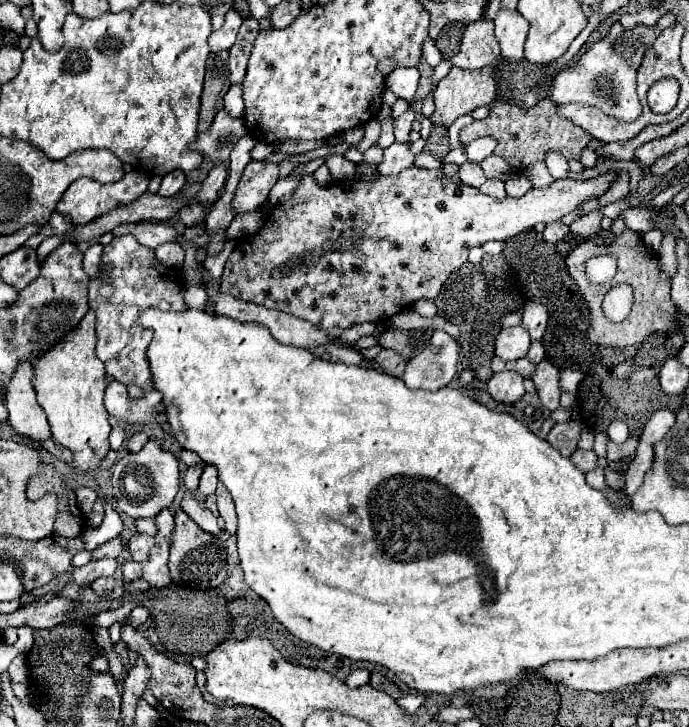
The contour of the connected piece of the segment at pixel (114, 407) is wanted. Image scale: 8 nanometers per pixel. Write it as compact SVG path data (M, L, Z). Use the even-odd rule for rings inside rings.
M110 382L106 386L106 396L104 396L104 406L108 414L132 422L132 424L146 424L146 422L156 422L158 412L154 410L156 404L162 402L162 394L158 390L146 392L142 400L130 400L126 386L122 382Z

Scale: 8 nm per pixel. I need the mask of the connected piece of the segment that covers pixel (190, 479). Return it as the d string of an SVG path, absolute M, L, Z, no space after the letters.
M190 466L184 474L184 486L188 492L196 492L198 490L198 480L200 480L202 468L200 466Z

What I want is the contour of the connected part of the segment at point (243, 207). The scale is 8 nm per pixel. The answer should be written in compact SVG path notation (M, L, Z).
M250 162L238 182L236 194L232 198L234 214L256 212L270 194L270 188L280 178L278 164L274 162Z

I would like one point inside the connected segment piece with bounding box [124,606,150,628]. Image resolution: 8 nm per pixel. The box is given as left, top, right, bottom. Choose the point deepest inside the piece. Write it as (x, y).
(139, 615)

